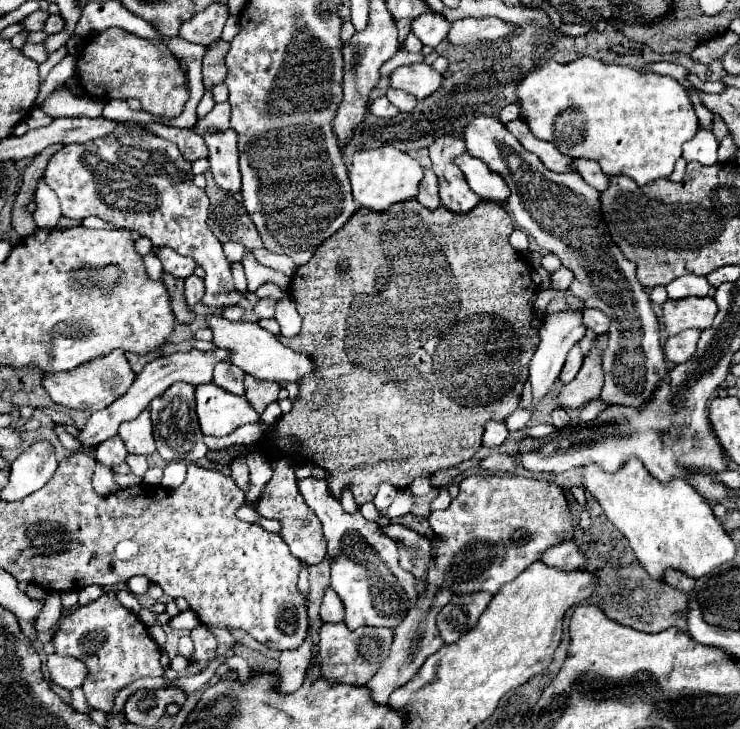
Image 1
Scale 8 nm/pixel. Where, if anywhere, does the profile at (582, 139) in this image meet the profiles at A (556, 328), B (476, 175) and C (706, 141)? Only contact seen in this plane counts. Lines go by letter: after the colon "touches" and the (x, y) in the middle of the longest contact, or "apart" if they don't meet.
A: apart
B: apart
C: touches (688, 140)

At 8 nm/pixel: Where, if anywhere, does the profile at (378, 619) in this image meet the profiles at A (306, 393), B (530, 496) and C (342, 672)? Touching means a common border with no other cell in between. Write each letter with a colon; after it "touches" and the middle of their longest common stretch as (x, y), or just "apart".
A: touches (330, 492)
B: touches (407, 612)
C: touches (366, 625)

